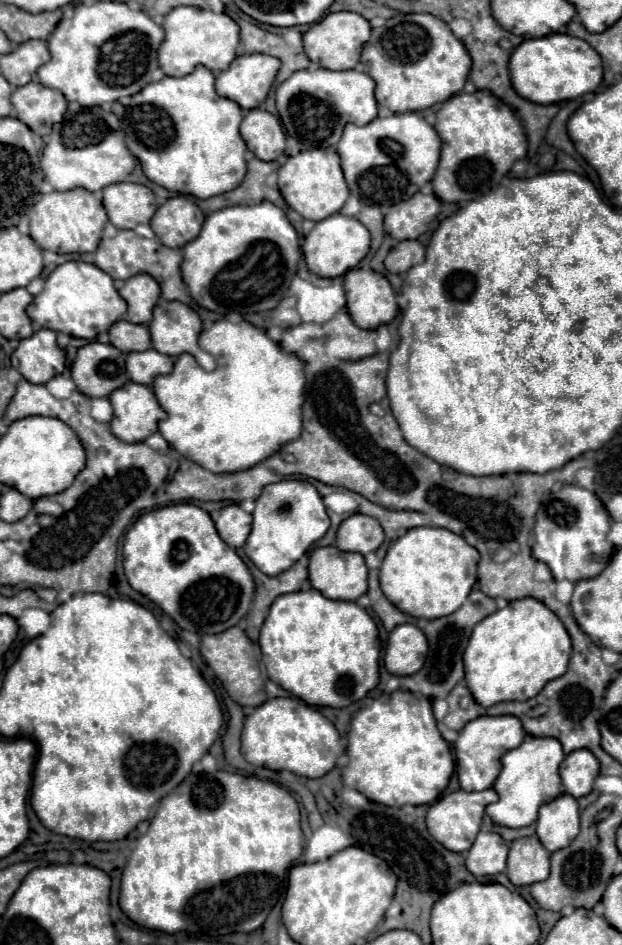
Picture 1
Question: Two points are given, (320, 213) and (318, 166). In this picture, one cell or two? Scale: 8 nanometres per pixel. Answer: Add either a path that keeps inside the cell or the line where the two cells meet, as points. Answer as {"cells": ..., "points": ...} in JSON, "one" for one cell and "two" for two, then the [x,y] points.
{"cells":"one","points":[[307,190],[315,177]]}

